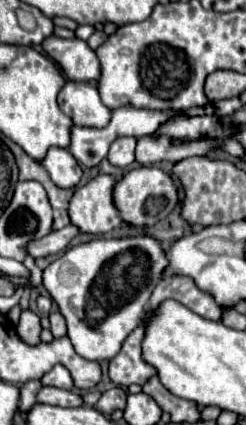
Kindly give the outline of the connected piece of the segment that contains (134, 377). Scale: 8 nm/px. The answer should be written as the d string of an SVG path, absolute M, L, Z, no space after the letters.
M140 324L124 342L120 354L110 360L110 380L116 386L130 386L130 384L144 384L156 370L142 360L140 342L144 336L144 324Z

